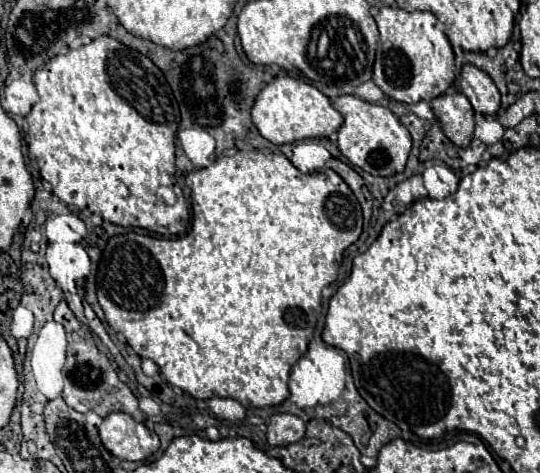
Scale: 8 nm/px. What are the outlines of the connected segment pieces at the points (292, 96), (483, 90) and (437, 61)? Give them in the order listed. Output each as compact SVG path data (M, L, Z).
M275 76L269 84L265 84L265 88L255 98L251 118L261 136L277 146L303 138L325 138L337 132L337 128L343 124L343 116L331 106L323 92L319 92L309 82L291 76Z
M465 64L461 68L459 88L469 98L471 106L473 106L473 110L477 114L483 114L483 116L497 114L501 96L499 96L497 86L489 78L489 74L485 74L483 70L479 70L477 66Z
M383 6L377 14L381 32L377 58L373 66L373 82L393 100L415 104L441 96L455 80L455 54L445 36L443 22L433 12L405 12L401 8Z

